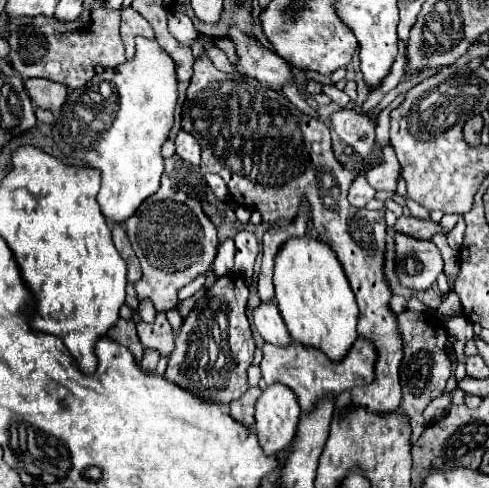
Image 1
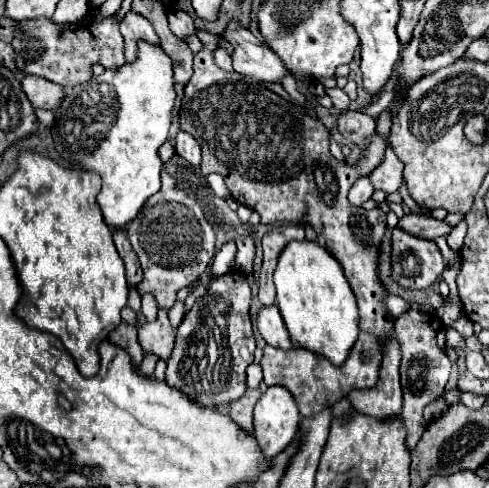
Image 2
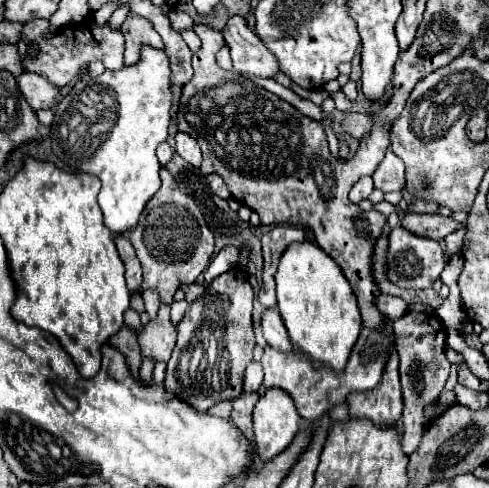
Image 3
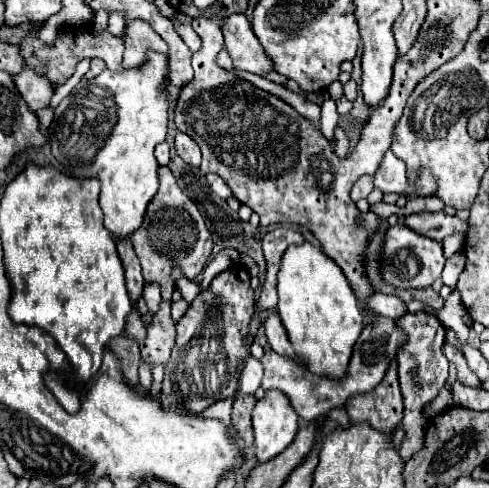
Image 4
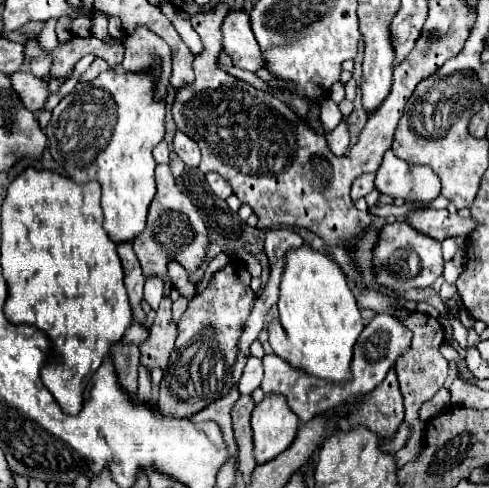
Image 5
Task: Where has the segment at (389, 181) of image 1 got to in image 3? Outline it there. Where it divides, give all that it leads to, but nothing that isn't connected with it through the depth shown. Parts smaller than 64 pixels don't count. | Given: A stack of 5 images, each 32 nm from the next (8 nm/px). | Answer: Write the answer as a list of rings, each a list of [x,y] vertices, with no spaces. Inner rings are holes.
[[[388,148],[386,158],[380,162],[376,172],[372,174],[372,180],[374,180],[374,188],[378,188],[382,192],[402,190],[404,184],[406,184],[406,180],[404,180],[404,162]]]

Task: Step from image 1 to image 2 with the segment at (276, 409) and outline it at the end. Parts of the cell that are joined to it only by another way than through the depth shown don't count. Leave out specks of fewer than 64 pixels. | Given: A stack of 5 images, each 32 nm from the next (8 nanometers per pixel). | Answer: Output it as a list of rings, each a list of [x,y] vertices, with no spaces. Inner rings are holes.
[[[282,386],[268,388],[254,408],[254,436],[266,458],[280,454],[298,434],[300,410]]]

